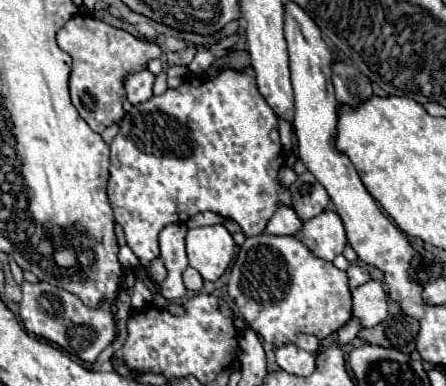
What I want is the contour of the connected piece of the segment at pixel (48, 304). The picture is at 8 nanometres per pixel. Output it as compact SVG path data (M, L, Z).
M24 281L22 283L22 301L20 301L20 319L30 333L40 335L52 343L58 343L64 351L80 357L82 361L94 363L96 357L114 339L112 303L114 301L106 299L98 307L88 307L74 293L52 287L50 283Z

